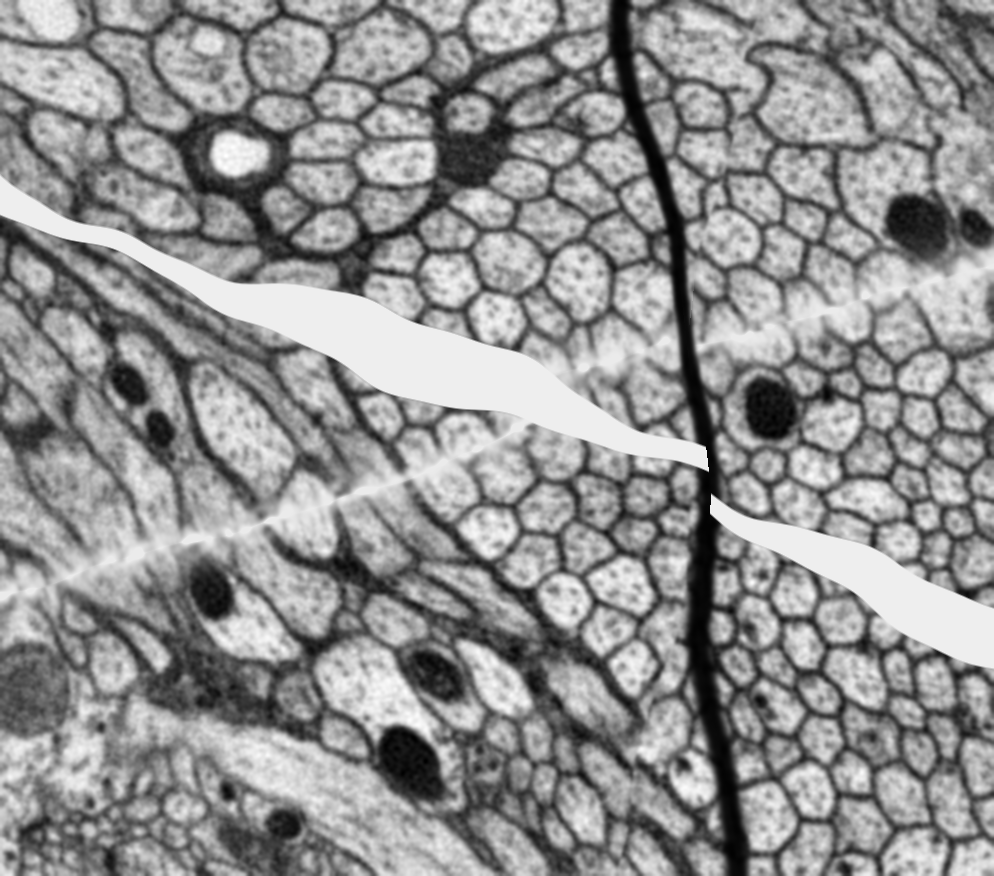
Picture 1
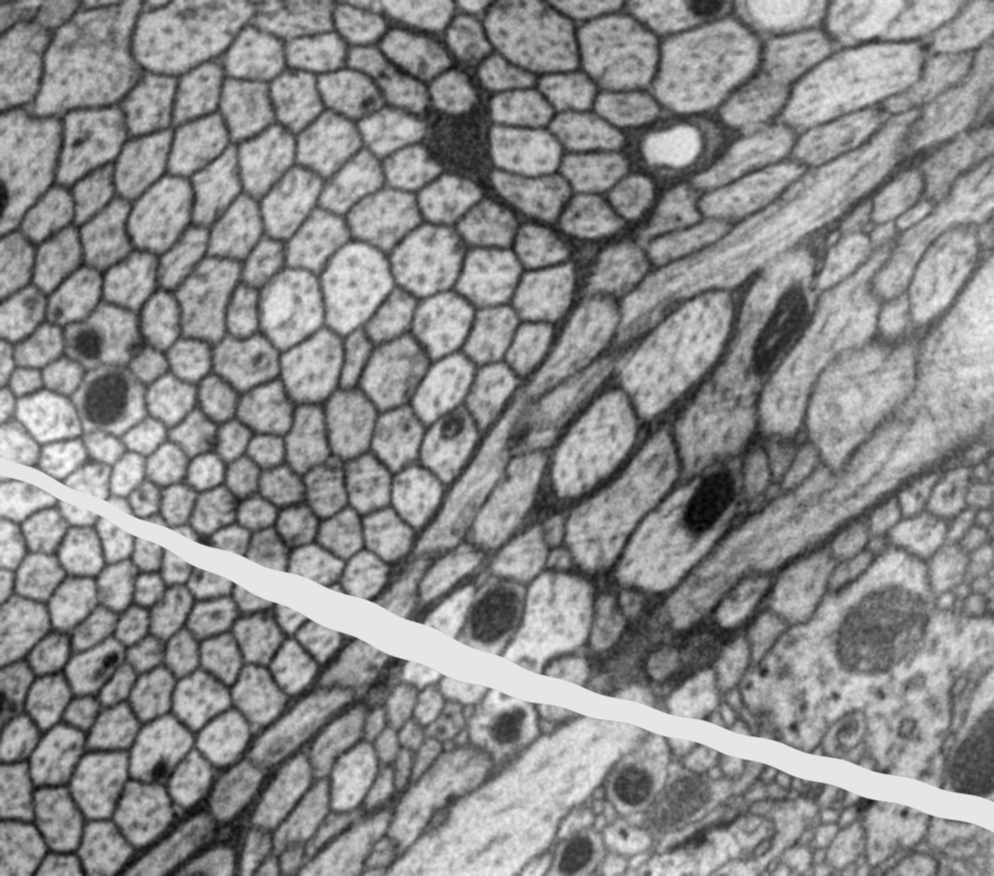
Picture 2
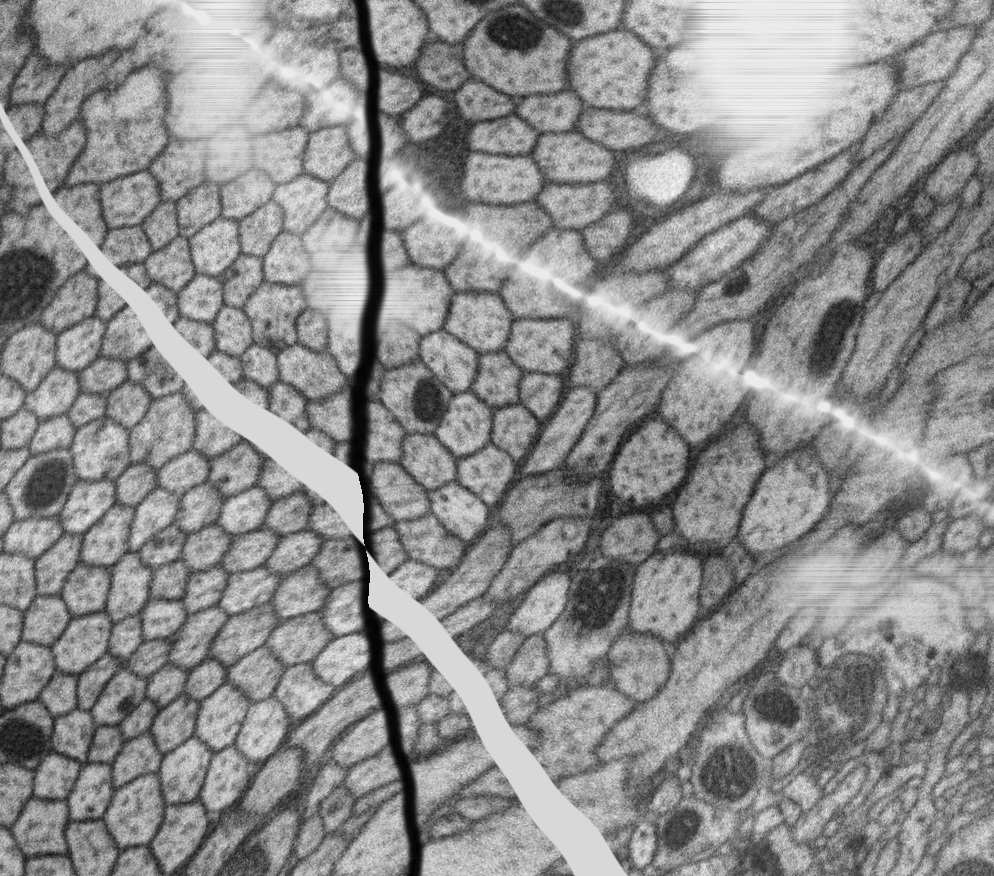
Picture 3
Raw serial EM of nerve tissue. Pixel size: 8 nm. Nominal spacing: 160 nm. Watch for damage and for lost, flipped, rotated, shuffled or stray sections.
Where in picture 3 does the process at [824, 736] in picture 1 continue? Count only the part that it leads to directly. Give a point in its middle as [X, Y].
[74, 732]

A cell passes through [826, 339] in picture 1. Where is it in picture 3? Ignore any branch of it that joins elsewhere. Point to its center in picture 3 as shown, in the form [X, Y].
[101, 376]

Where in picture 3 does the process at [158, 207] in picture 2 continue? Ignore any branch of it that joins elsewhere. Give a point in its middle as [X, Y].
[213, 250]

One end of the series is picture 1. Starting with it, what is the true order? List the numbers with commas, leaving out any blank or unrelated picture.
1, 2, 3

